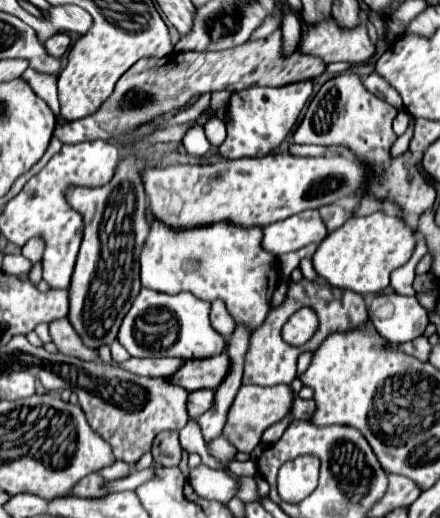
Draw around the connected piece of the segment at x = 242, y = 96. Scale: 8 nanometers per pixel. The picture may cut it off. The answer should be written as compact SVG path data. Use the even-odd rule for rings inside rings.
M310 80L294 82L290 86L280 86L280 88L254 86L248 90L234 92L226 106L228 138L220 146L220 156L228 160L236 160L236 158L254 158L254 156L270 154L288 136L310 94L312 94Z

